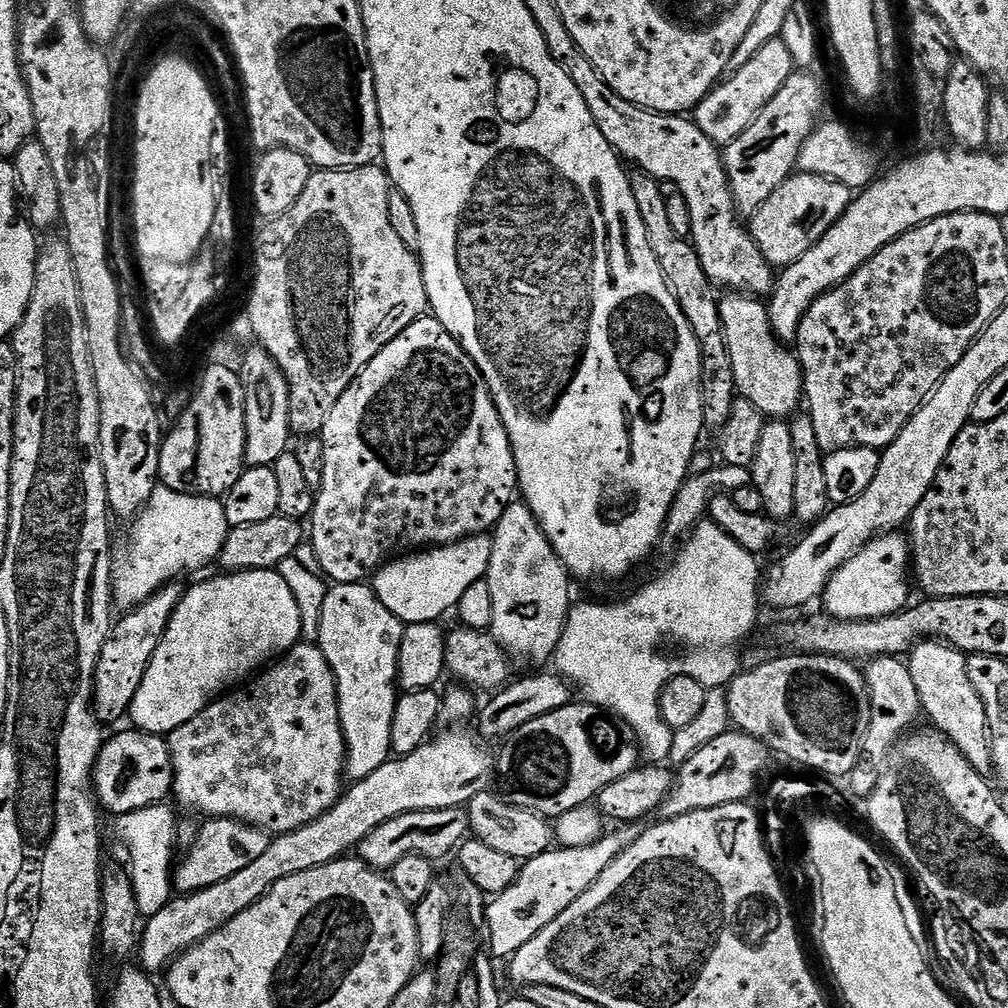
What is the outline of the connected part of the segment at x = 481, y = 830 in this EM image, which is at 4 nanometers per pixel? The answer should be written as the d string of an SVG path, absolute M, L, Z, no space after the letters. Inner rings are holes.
M495 791L479 792L473 800L468 801L466 807L471 835L486 842L486 846L500 851L501 854L510 854L510 858L523 862L532 860L553 847L554 828L545 817L539 816L537 812L509 804Z

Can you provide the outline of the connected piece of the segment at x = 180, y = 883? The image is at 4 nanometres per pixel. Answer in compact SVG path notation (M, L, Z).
M208 818L199 825L195 840L192 841L184 861L174 868L174 888L177 893L197 892L206 886L214 886L214 882L222 882L238 870L246 870L250 862L255 862L268 845L269 833L263 828L255 828L252 824L243 824L241 820L222 820Z

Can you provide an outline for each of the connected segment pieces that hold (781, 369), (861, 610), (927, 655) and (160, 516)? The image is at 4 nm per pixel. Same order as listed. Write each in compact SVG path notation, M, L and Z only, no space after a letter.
M747 294L725 296L728 297L720 300L720 322L724 327L730 366L734 366L737 393L743 399L754 402L766 418L791 417L804 400L804 372L800 369L799 360L777 340L767 307L759 299Z
M893 530L875 536L828 579L824 588L823 611L833 620L873 620L892 616L909 607L910 540L907 535Z
M928 638L917 643L916 647L907 653L906 663L910 678L914 678L914 690L918 690L923 715L932 719L931 727L941 732L950 742L954 742L962 758L966 758L966 762L970 762L974 770L991 773L992 747L988 744L986 706L982 698L978 698L974 682L970 682L968 656L947 642Z
M158 486L140 515L131 521L128 545L115 553L112 561L112 603L117 609L131 610L162 586L179 581L183 572L196 572L207 564L215 565L230 531L223 499L214 496L191 496Z

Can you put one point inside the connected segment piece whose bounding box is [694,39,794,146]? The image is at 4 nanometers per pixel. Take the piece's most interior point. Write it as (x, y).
(728, 110)

